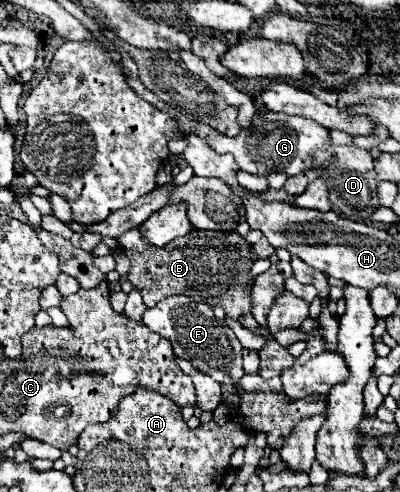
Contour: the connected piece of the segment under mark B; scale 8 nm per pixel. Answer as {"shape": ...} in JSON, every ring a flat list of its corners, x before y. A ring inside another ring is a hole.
{"shape":[[134,228,124,232,118,238,118,244,132,264,128,280,142,294,146,306,154,306,166,296,183,294,210,306,222,306,234,320,238,320,242,312,250,310,250,290,254,284,254,278,250,276,250,246,238,232,226,234,194,230,178,240,172,240,164,248,156,248,146,244,140,230]]}

